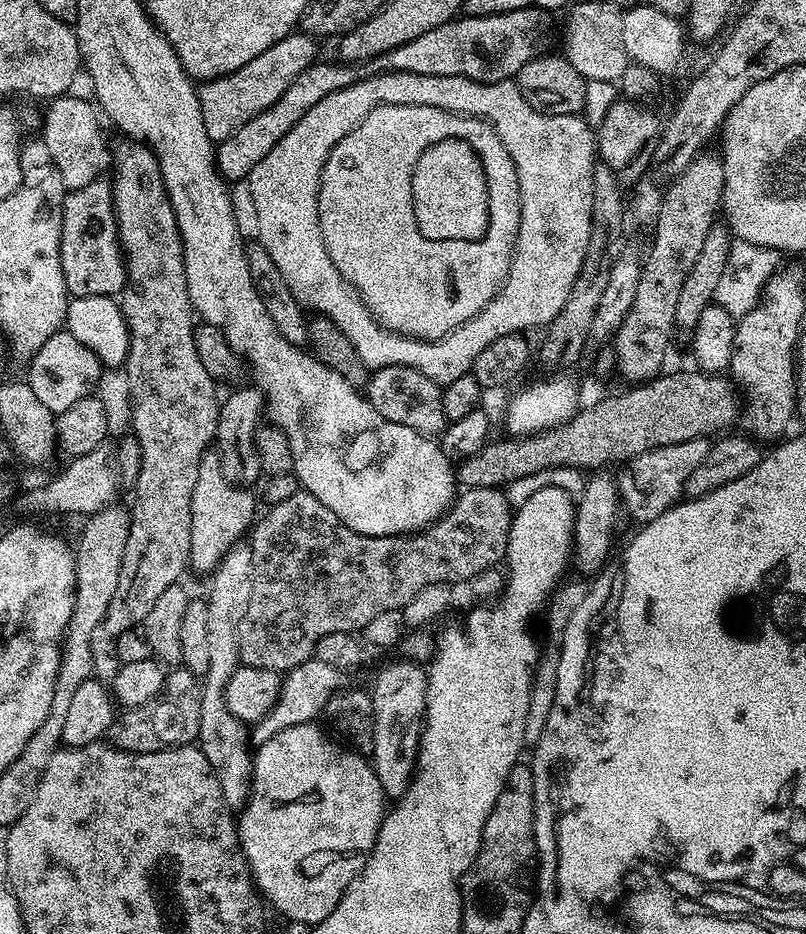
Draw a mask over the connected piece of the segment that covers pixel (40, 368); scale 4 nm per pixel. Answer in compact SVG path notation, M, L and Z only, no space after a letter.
M66 330L55 332L34 354L31 360L27 361L28 376L26 383L30 390L34 390L35 396L42 401L42 406L54 414L70 410L74 402L93 395L96 383L100 380L102 365L93 352L86 350L78 338L74 338Z

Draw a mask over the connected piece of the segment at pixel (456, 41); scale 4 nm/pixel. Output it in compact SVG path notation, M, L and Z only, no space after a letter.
M527 8L526 10L510 10L497 16L461 15L442 26L434 26L434 30L426 30L418 38L377 56L371 61L373 73L378 72L413 72L414 74L438 74L439 76L465 76L478 82L502 82L519 77L522 66L536 56L543 56L554 38L554 20L547 8Z

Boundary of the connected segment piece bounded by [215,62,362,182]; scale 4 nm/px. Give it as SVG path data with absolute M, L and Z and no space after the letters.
M317 62L306 70L302 70L302 74L298 74L298 78L294 78L294 82L290 82L290 86L286 86L286 94L282 94L282 98L278 98L278 102L274 102L274 106L262 110L262 114L258 114L258 118L250 118L250 122L246 122L246 126L238 126L234 135L215 145L216 163L220 169L220 175L224 177L225 181L247 181L254 166L258 166L258 162L262 162L262 158L266 158L266 154L294 128L308 111L314 106L318 106L318 102L322 102L322 98L326 98L326 94L346 90L346 86L361 79L362 72L357 65L351 62L335 63Z

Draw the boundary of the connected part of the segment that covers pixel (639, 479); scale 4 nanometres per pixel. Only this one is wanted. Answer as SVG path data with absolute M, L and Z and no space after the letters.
M704 438L674 442L674 446L651 448L649 452L627 461L619 469L621 472L618 472L618 487L623 511L625 508L634 519L640 520L641 525L646 525L666 510L673 508L684 496L684 487L690 474L694 474L694 470L702 466L709 447L709 441Z

